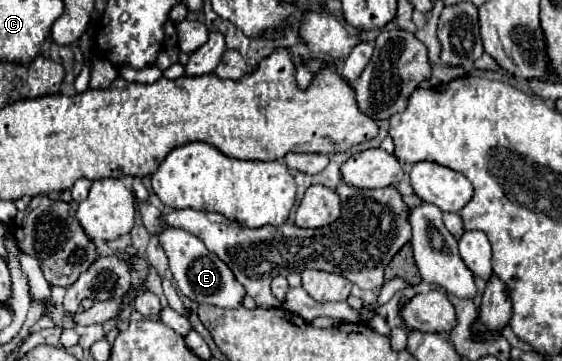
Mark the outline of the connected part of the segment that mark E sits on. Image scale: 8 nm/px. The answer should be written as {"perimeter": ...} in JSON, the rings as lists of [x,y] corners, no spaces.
{"perimeter":[[[164,228],[154,236],[158,236],[158,242],[168,256],[170,272],[186,298],[196,300],[198,304],[214,304],[220,308],[238,308],[242,304],[246,294],[244,286],[232,276],[232,270],[204,246],[200,238],[180,228]]]}

